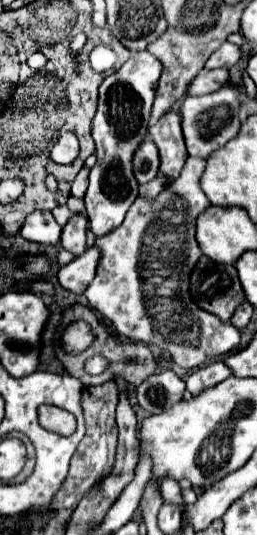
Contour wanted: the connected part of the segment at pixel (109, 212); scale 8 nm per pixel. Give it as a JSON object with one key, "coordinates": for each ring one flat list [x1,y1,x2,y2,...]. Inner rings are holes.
{"coordinates":[[135,52,115,74,107,76,99,86,99,108,91,124,97,162,89,172,89,190,85,194,87,220,95,236,105,236,117,228,139,194,131,158,147,136,147,124,159,76,161,62,149,52]]}

